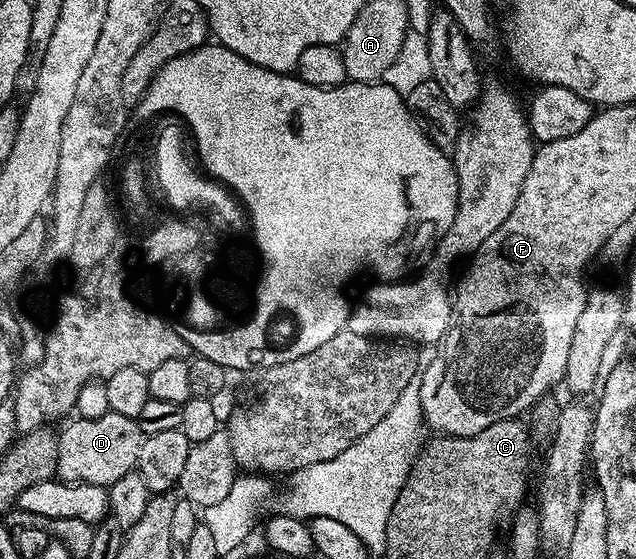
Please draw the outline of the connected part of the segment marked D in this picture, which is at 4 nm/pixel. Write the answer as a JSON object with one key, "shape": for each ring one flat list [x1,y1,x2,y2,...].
{"shape":[[115,413,100,415,100,419,78,417,58,433,58,472,61,480,72,484,92,483,109,487,116,479,137,469,137,460,144,436,137,420]]}

